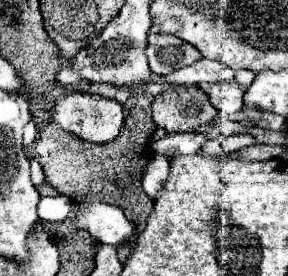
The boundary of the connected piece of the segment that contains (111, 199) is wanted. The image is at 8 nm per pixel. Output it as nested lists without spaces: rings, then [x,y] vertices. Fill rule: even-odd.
[[[129,109],[121,127],[121,133],[111,143],[87,143],[77,135],[63,131],[57,123],[45,125],[33,145],[27,149],[29,159],[37,159],[43,167],[45,181],[55,187],[59,193],[67,195],[75,203],[107,203],[123,209],[125,217],[129,217],[137,231],[145,229],[147,217],[153,209],[153,201],[145,195],[141,187],[143,171],[153,157],[151,151],[151,135],[155,131],[155,123],[141,109]]]

